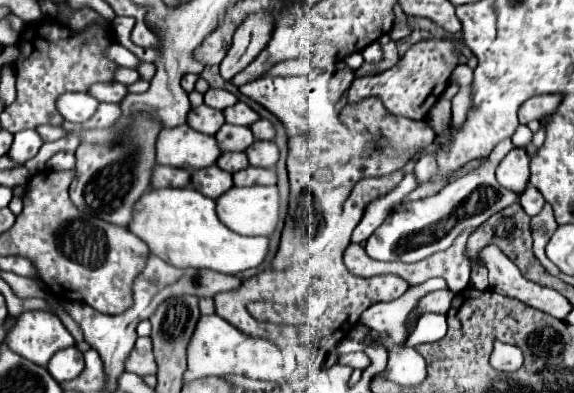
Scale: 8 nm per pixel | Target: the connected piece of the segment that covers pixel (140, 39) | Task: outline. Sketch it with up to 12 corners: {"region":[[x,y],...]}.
{"region":[[135,24],[130,39],[134,44],[151,48],[157,38],[145,26]]}

